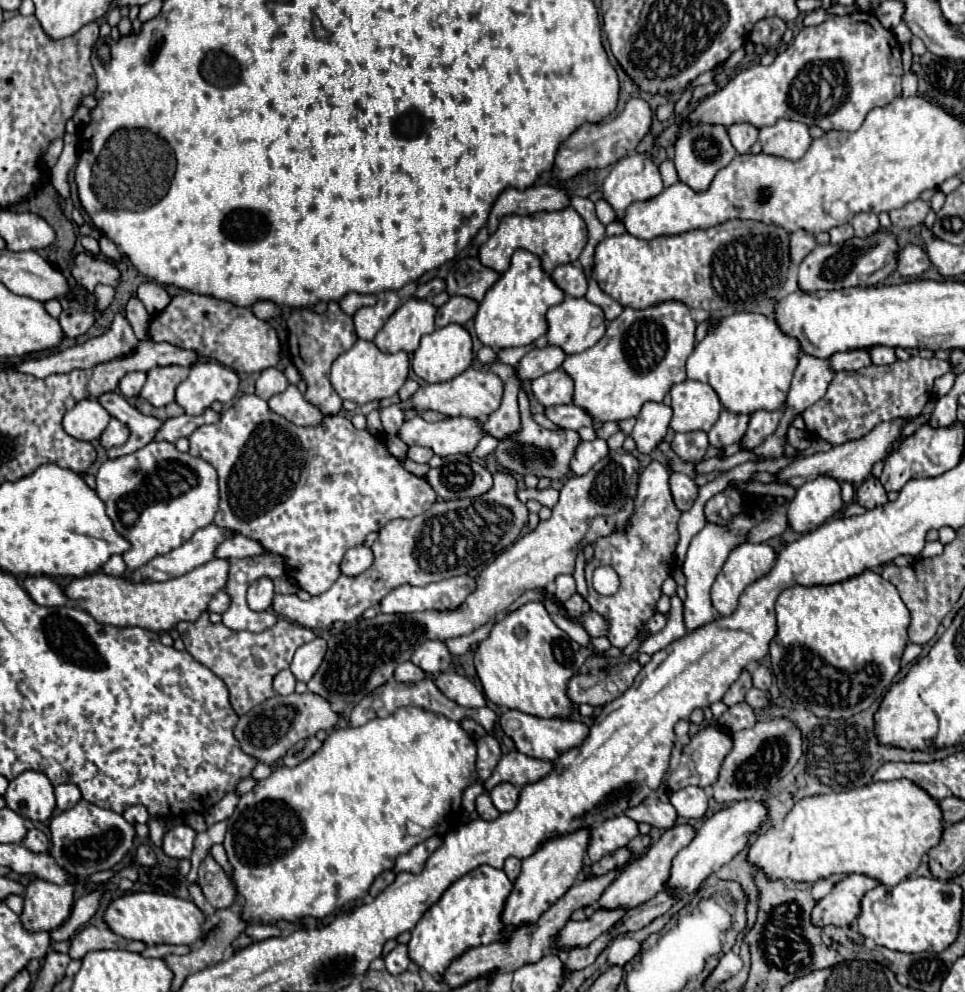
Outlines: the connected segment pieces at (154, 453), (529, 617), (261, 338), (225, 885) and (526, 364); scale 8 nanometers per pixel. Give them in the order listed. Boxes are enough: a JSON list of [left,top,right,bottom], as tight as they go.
[[97,443,219,569],[473,601,589,719],[149,291,279,373],[199,853,237,909],[515,347,565,381]]

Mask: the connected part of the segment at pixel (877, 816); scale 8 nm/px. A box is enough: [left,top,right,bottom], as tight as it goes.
[747,779,943,885]

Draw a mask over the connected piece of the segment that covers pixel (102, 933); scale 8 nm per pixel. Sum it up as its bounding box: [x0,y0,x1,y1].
[69,925,147,959]

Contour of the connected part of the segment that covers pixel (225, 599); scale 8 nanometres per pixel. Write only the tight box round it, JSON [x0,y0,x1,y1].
[207,591,229,613]

